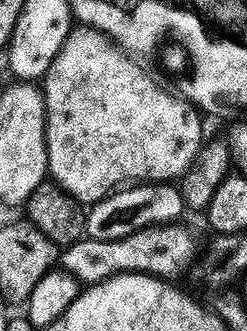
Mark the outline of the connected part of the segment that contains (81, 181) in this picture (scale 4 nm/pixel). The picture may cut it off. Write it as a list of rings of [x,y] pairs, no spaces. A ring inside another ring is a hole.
[[[89,27],[77,28],[69,35],[68,41],[62,47],[58,59],[50,67],[47,77],[42,81],[44,106],[48,108],[48,126],[46,127],[46,139],[48,140],[48,172],[51,180],[59,185],[65,193],[68,193],[85,207],[91,207],[106,200],[111,193],[117,192],[121,187],[131,186],[133,183],[176,183],[191,169],[193,163],[200,158],[200,150],[206,144],[204,137],[204,121],[201,110],[189,101],[175,97],[163,84],[151,81],[137,62],[127,57],[116,48],[109,38],[105,37],[97,29]]]

